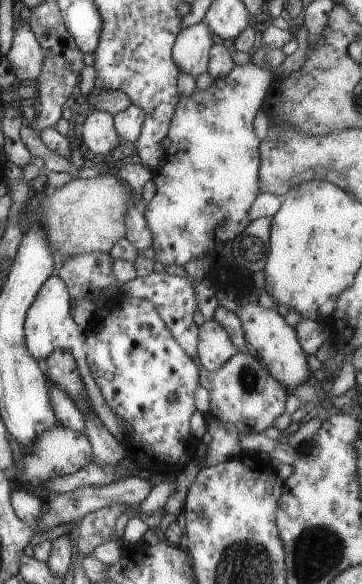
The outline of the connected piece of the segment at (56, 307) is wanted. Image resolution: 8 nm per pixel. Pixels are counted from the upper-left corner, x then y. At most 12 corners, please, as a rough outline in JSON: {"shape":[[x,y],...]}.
{"shape":[[59,277],[37,291],[23,323],[31,359],[67,351],[77,365],[90,409],[120,442],[111,412],[85,361],[84,329],[69,315]]}

